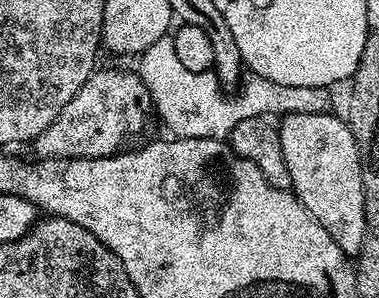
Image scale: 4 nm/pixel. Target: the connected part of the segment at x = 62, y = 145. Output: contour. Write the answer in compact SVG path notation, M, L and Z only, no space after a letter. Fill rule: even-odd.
M117 68L97 70L84 86L63 106L59 118L43 130L32 141L36 155L41 158L58 156L59 158L103 158L116 156L126 147L125 140L137 136L145 128L151 116L150 94L138 73L120 72Z

